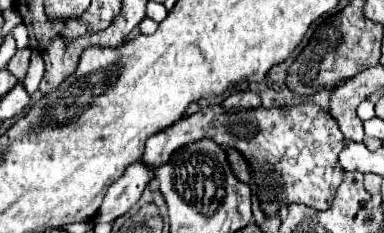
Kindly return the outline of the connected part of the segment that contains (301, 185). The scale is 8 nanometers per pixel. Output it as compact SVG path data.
M311 101L293 107L257 107L251 111L229 113L225 113L221 105L205 107L191 117L179 119L167 127L167 131L155 133L151 139L147 139L141 159L145 167L153 171L165 165L179 147L207 137L215 143L231 145L243 155L249 165L251 179L257 185L257 201L267 217L273 217L281 207L293 203L303 203L317 211L325 211L331 207L335 191L343 181L345 171L337 159L345 147L343 133L339 131L335 119Z

